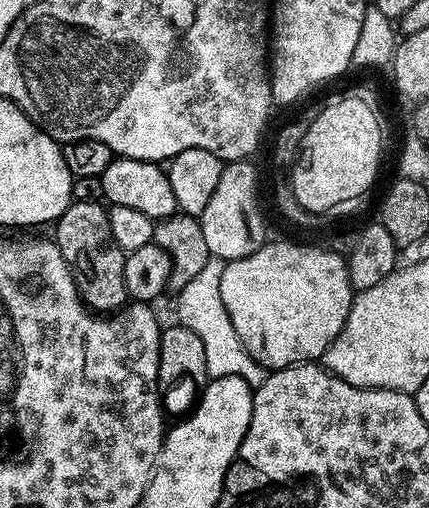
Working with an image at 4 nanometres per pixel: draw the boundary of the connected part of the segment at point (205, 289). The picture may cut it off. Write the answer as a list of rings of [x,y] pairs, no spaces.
[[[212,256],[205,263],[205,267],[201,267],[201,272],[183,289],[178,290],[177,321],[178,324],[189,327],[189,331],[193,331],[193,335],[198,335],[201,339],[205,347],[205,367],[208,378],[237,375],[237,379],[245,379],[245,383],[250,385],[252,390],[257,390],[261,387],[261,383],[265,383],[268,370],[258,365],[249,355],[249,351],[245,351],[237,331],[233,331],[233,319],[229,311],[225,311],[225,303],[221,303],[221,275],[224,264],[221,258]]]

